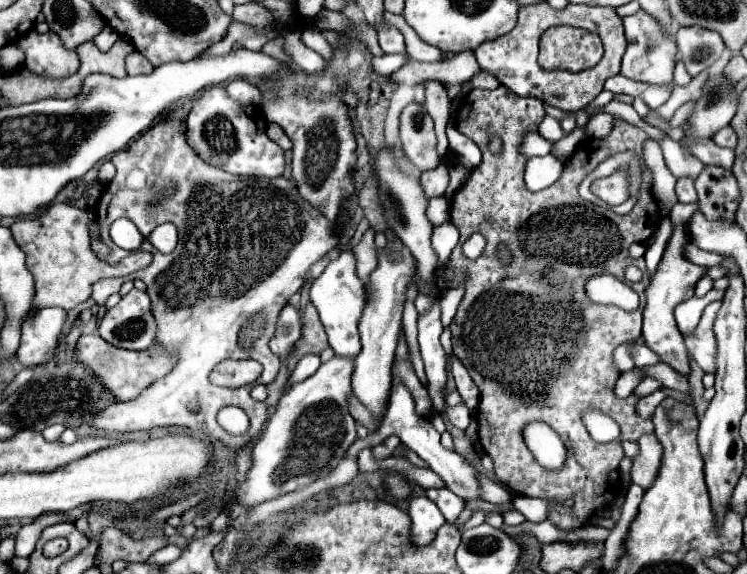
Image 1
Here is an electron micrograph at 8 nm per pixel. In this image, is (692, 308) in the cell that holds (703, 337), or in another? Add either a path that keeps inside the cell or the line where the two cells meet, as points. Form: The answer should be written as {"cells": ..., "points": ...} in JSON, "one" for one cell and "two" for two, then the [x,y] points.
{"cells":"two","points":[[684,336],[689,336],[695,332],[701,315],[709,303],[722,301]]}

